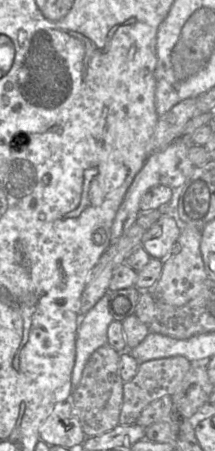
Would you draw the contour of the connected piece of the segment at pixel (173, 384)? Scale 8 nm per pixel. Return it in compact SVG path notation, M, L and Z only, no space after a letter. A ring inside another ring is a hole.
M183 356L166 357L140 363L136 375L123 385L123 403L119 425L136 424L141 412L150 403L164 396L174 395L191 366L192 362Z

